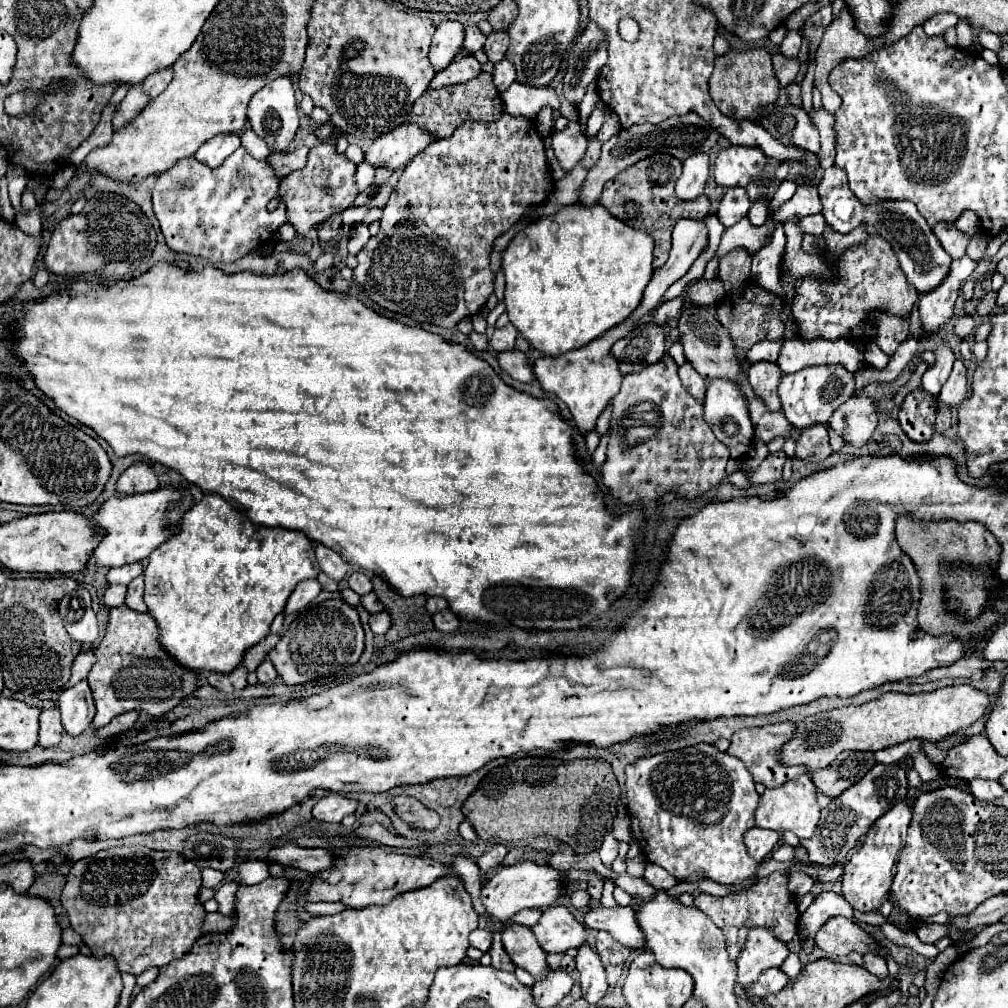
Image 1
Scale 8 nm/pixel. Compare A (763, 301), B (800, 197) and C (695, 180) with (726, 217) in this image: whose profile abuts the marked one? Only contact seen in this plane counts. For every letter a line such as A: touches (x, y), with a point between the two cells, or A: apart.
A: apart
B: apart
C: apart

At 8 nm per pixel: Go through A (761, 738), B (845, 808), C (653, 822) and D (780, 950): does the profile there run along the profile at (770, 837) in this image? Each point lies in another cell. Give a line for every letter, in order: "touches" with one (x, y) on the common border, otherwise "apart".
A: apart
B: apart
C: touches (746, 846)
D: apart

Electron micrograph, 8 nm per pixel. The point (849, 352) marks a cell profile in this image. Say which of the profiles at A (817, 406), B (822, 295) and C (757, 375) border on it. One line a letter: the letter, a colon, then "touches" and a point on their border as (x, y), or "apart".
A: touches (822, 364)
B: touches (830, 339)
C: touches (778, 368)

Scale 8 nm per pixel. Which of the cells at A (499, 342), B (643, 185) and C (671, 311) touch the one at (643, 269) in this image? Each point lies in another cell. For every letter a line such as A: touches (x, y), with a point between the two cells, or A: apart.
A: touches (514, 328)
B: touches (632, 228)
C: apart

